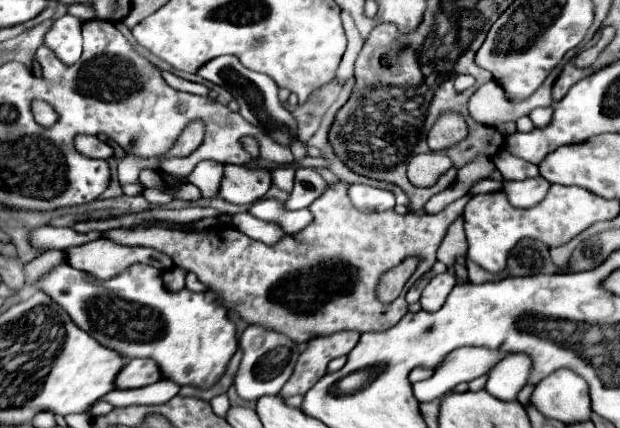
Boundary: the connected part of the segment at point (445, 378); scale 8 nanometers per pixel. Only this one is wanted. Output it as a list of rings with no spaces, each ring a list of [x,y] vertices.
[[[459,347],[445,357],[443,363],[437,365],[433,377],[413,383],[413,393],[417,401],[431,401],[435,397],[443,397],[455,385],[467,383],[471,379],[481,377],[510,353],[493,351],[478,347]]]

